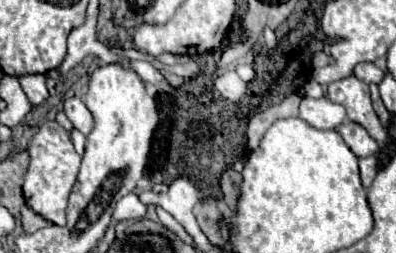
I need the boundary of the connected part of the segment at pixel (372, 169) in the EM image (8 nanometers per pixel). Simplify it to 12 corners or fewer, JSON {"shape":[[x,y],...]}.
{"shape":[[377,157],[359,159],[363,187],[375,179],[377,173]]}

